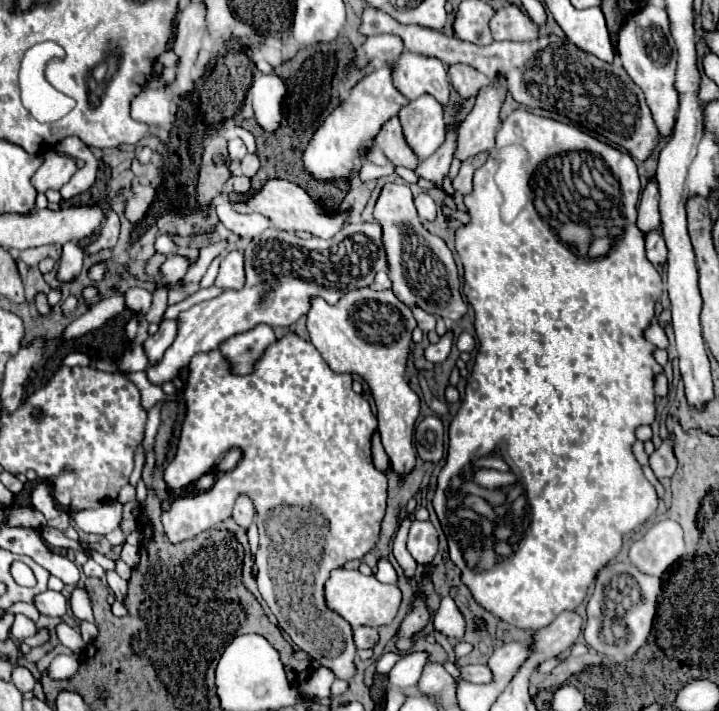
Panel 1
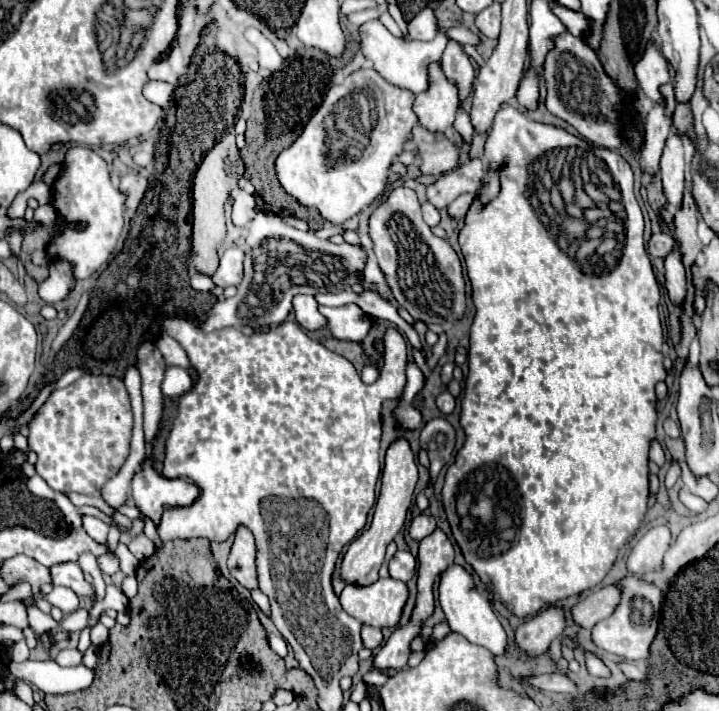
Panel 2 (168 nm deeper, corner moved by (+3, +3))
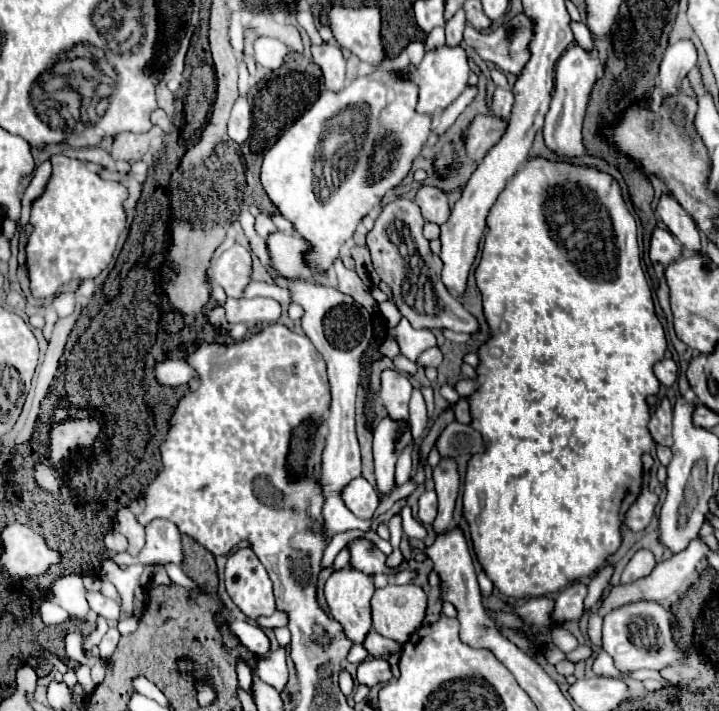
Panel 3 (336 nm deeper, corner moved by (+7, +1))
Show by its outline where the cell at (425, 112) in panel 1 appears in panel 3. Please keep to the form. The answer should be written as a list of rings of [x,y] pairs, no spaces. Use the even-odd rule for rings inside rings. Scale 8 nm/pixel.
[[[443,45],[437,51],[427,51],[421,65],[417,67],[415,73],[415,83],[419,85],[419,103],[417,103],[417,113],[433,117],[439,109],[449,107],[467,87],[467,77],[469,77],[469,61],[463,51],[463,47],[447,47]]]

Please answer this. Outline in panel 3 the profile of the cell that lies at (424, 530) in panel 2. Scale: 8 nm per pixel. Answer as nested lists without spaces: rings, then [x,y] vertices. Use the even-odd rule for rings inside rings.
[[[425,491],[419,499],[419,515],[417,517],[427,527],[433,523],[435,515],[437,515],[437,495],[435,495],[435,491]]]

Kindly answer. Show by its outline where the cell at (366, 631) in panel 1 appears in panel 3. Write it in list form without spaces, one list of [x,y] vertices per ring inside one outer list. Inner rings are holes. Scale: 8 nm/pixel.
[[[373,629],[367,633],[365,641],[363,641],[363,647],[369,651],[371,657],[383,657],[383,655],[389,655],[389,653],[395,653],[399,649],[399,643],[375,633]]]

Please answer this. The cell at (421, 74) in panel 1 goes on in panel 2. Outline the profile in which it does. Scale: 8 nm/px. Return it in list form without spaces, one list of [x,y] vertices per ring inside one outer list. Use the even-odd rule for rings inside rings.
[[[373,19],[365,25],[359,27],[359,37],[361,37],[361,51],[365,55],[365,59],[373,65],[373,69],[391,85],[409,89],[413,93],[419,93],[423,89],[427,89],[429,79],[427,79],[427,65],[433,61],[439,61],[443,55],[443,49],[449,41],[449,35],[445,29],[441,29],[437,33],[437,37],[429,43],[423,41],[403,41],[395,35],[391,35],[385,25],[379,19]]]

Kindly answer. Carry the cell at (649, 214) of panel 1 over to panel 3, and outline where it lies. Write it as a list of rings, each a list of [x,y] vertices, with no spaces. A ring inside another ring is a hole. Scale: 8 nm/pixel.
[[[681,39],[675,45],[667,47],[659,67],[661,101],[679,93],[681,81],[695,67],[695,63],[697,63],[697,51],[689,39]]]

